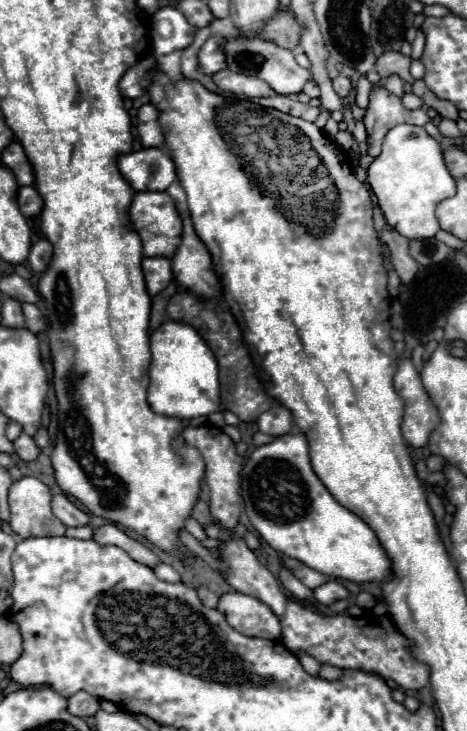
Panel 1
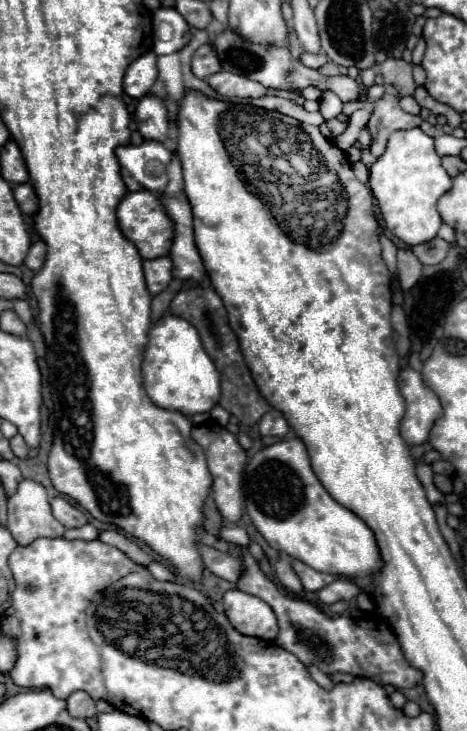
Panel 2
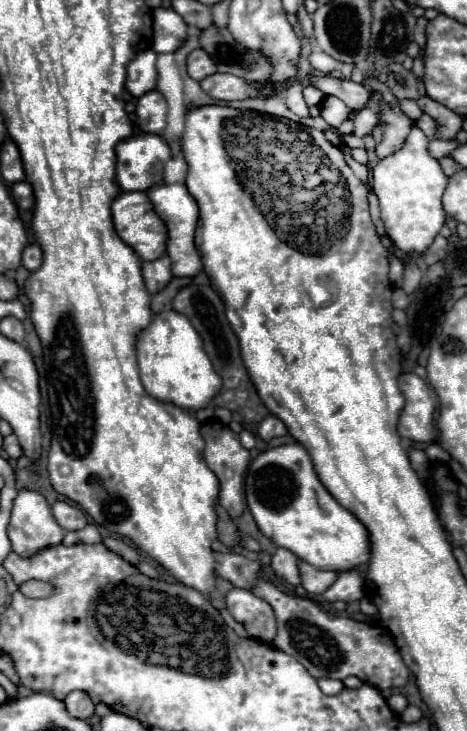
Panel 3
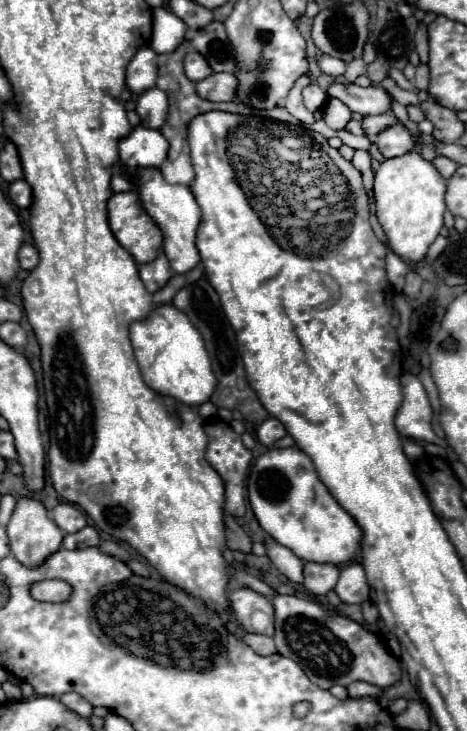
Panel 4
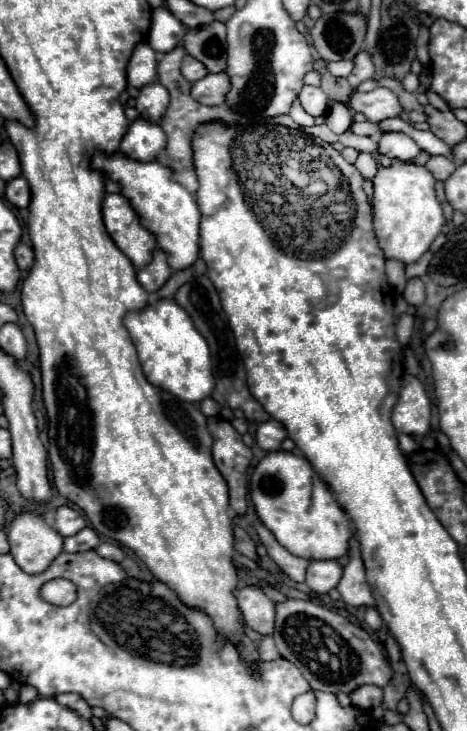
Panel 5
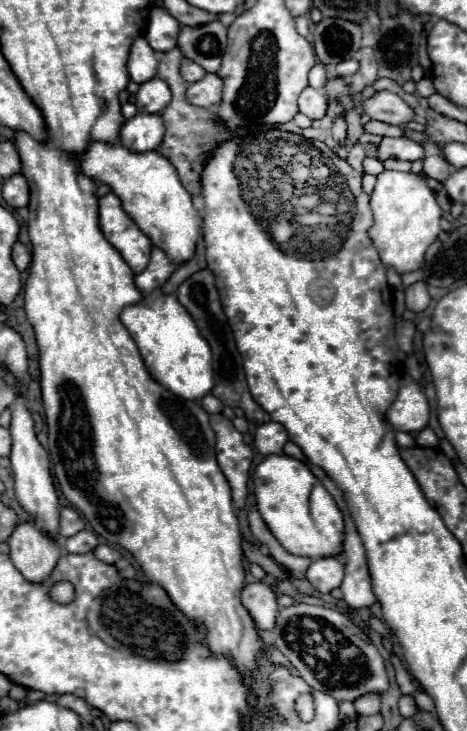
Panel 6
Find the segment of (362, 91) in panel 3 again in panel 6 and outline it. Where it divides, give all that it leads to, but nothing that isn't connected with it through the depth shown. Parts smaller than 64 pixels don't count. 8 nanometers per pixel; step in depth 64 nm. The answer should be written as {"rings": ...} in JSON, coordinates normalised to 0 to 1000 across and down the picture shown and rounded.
{"rings":[[[814,123],[801,131],[779,134],[775,148],[797,164],[831,167],[844,172],[887,164],[887,150],[852,129],[831,123]]]}

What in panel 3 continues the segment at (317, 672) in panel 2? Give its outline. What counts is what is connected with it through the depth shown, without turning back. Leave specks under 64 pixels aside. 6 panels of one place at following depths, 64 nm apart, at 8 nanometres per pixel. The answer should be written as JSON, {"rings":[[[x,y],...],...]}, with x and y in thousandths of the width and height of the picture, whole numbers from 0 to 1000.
{"rings":[[[685,927],[681,938],[690,947],[707,947],[707,949],[724,949],[737,941],[737,936],[728,930],[711,930],[711,927]]]}

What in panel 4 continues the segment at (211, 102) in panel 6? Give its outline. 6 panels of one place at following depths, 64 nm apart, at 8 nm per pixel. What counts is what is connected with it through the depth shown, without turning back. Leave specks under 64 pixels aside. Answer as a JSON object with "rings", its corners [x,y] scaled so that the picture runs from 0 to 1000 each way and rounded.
{"rings":[[[450,101],[445,107],[420,115],[428,131],[454,140],[505,137],[505,120],[510,120],[510,107],[501,101]]]}

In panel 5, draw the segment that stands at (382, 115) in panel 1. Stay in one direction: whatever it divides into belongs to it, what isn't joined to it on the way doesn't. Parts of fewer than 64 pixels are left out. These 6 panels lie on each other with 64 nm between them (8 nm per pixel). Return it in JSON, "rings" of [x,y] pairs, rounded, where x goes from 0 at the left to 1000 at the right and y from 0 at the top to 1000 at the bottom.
{"rings":[[[822,181],[809,194],[809,205],[839,219],[882,219],[899,211],[895,197],[865,181]]]}

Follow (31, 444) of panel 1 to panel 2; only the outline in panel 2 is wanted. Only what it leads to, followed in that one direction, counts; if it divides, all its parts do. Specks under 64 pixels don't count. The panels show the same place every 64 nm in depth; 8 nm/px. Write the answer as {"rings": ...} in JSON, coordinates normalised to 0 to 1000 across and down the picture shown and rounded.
{"rings":[[[34,594],[34,596],[21,602],[21,610],[26,610],[30,624],[39,624],[39,627],[60,627],[60,624],[64,624],[64,610],[51,605],[51,599],[47,599],[43,594]]]}

